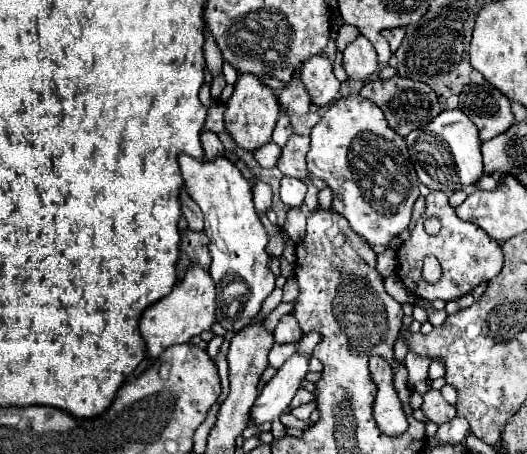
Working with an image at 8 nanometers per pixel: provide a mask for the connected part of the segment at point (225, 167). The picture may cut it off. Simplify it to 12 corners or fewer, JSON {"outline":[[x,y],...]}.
{"outline":[[181,154],[205,218],[217,322],[239,332],[275,288],[251,184]]}

